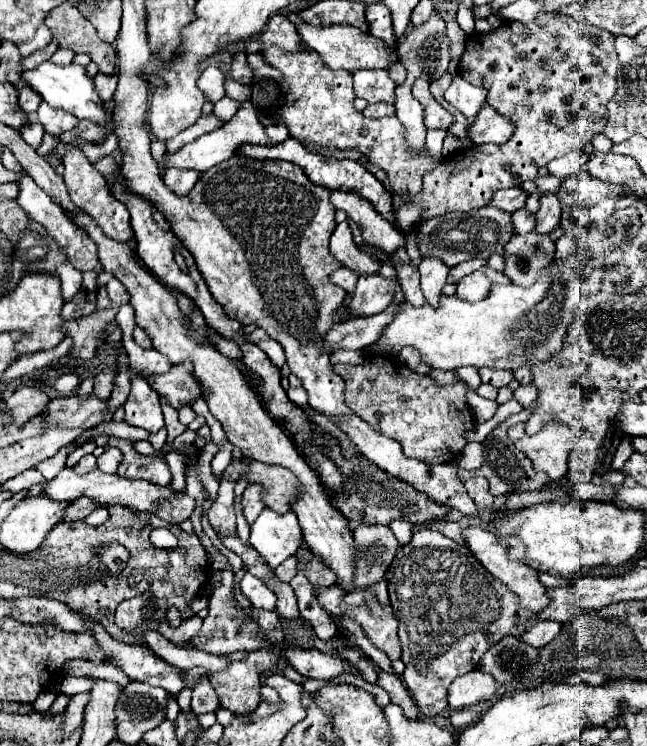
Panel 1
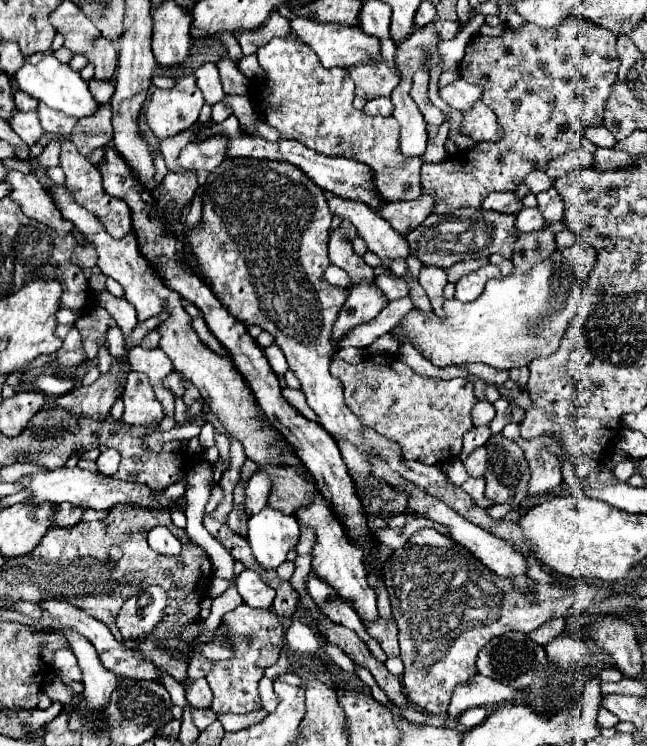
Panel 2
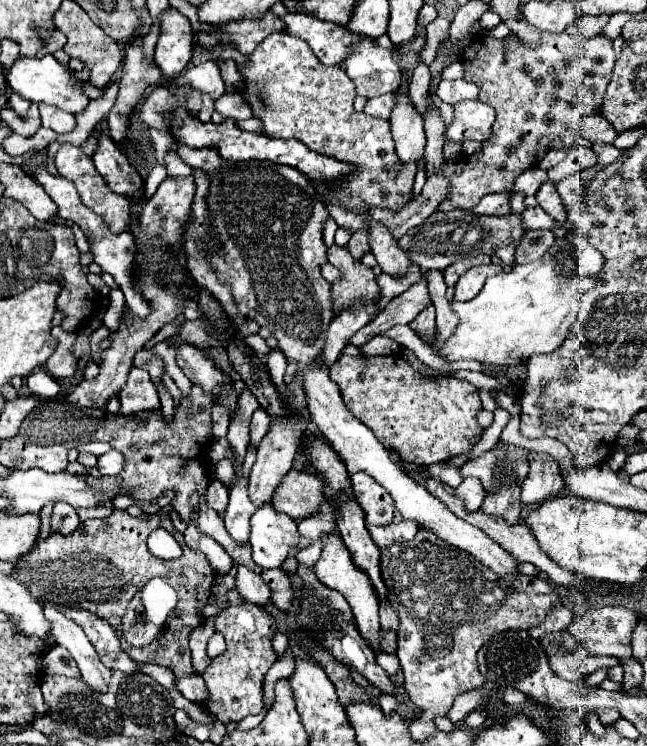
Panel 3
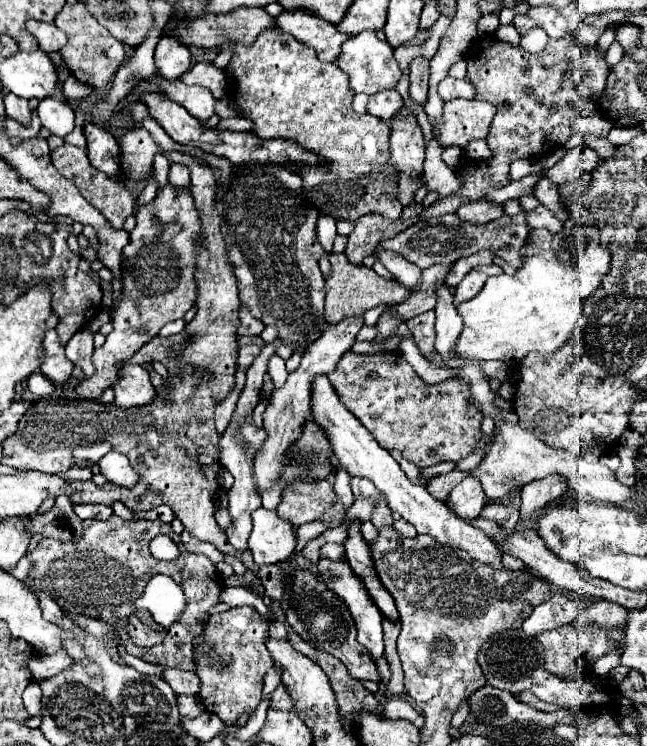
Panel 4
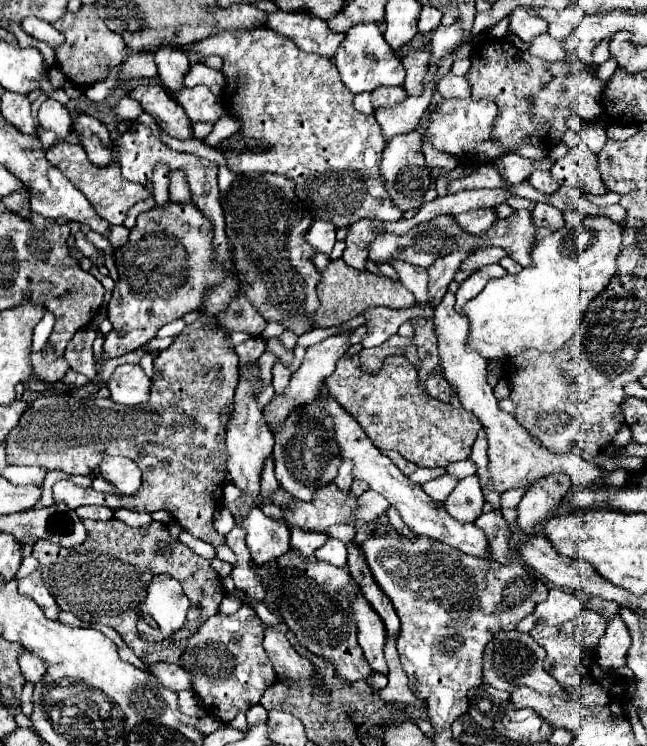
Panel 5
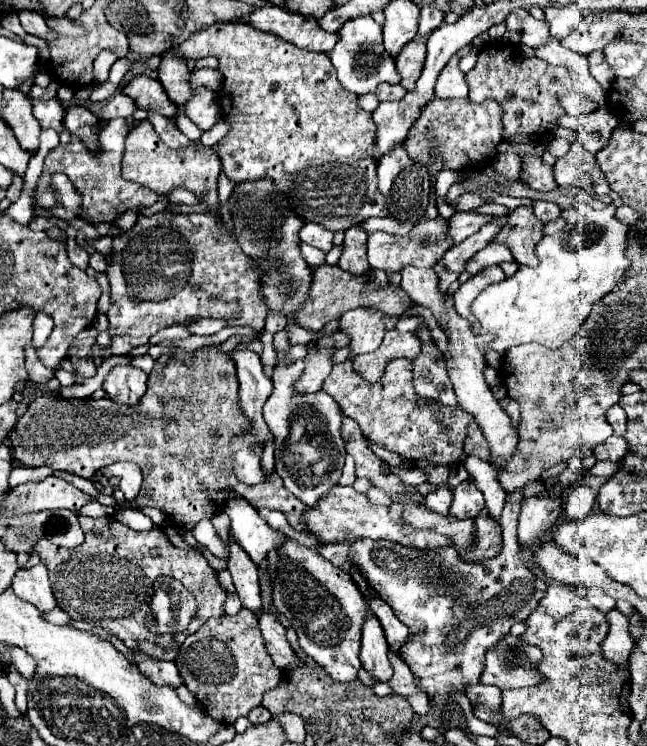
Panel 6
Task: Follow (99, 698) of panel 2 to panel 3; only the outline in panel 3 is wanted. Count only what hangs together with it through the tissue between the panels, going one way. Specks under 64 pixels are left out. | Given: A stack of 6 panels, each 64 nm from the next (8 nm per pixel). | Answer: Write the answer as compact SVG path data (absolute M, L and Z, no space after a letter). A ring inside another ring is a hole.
M44 602L44 616L52 624L56 642L64 646L76 660L86 684L90 684L98 692L104 692L104 688L108 688L110 670L100 662L94 646L90 644L86 634L80 630L80 626L68 620L52 602Z

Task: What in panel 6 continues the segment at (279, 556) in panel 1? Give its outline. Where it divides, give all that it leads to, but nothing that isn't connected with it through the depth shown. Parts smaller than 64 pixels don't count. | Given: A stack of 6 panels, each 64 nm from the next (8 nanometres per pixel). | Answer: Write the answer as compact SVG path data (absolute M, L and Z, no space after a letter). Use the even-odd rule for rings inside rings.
M230 494L226 512L230 512L230 540L242 546L242 550L245 550L257 565L266 558L266 552L276 548L276 544L280 544L280 540L284 538L282 532L272 530L258 516L258 512L236 494Z

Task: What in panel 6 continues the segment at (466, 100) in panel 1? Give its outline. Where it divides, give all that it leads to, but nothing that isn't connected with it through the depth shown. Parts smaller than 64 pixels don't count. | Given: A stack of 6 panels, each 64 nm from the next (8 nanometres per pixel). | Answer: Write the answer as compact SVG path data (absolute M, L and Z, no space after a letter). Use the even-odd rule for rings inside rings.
M456 58L450 60L444 70L440 72L436 80L436 96L438 98L466 98L468 96L468 86L464 80L464 74L460 72Z

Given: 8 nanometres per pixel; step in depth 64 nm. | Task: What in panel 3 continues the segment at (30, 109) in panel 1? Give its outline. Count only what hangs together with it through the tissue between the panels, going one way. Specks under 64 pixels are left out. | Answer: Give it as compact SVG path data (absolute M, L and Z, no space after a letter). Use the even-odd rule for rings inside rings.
M10 94L10 98L8 98L8 108L12 108L18 116L26 116L26 112L28 112L28 108L30 108L30 102L24 100L22 96Z

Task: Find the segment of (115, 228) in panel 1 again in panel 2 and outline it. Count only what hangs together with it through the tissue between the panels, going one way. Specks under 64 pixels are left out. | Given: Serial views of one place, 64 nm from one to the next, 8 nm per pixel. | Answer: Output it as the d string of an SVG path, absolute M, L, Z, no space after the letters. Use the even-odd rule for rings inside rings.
M64 142L62 144L62 150L60 150L60 168L66 174L68 188L72 188L72 192L76 192L76 202L80 206L84 206L86 210L90 210L92 214L96 214L100 218L100 222L104 224L104 228L108 230L110 236L122 238L128 232L132 232L132 214L130 214L128 204L124 200L114 198L114 196L110 196L110 194L104 192L104 186L100 184L100 172L98 172L98 168L94 164L90 164L88 158L82 156L72 142Z

